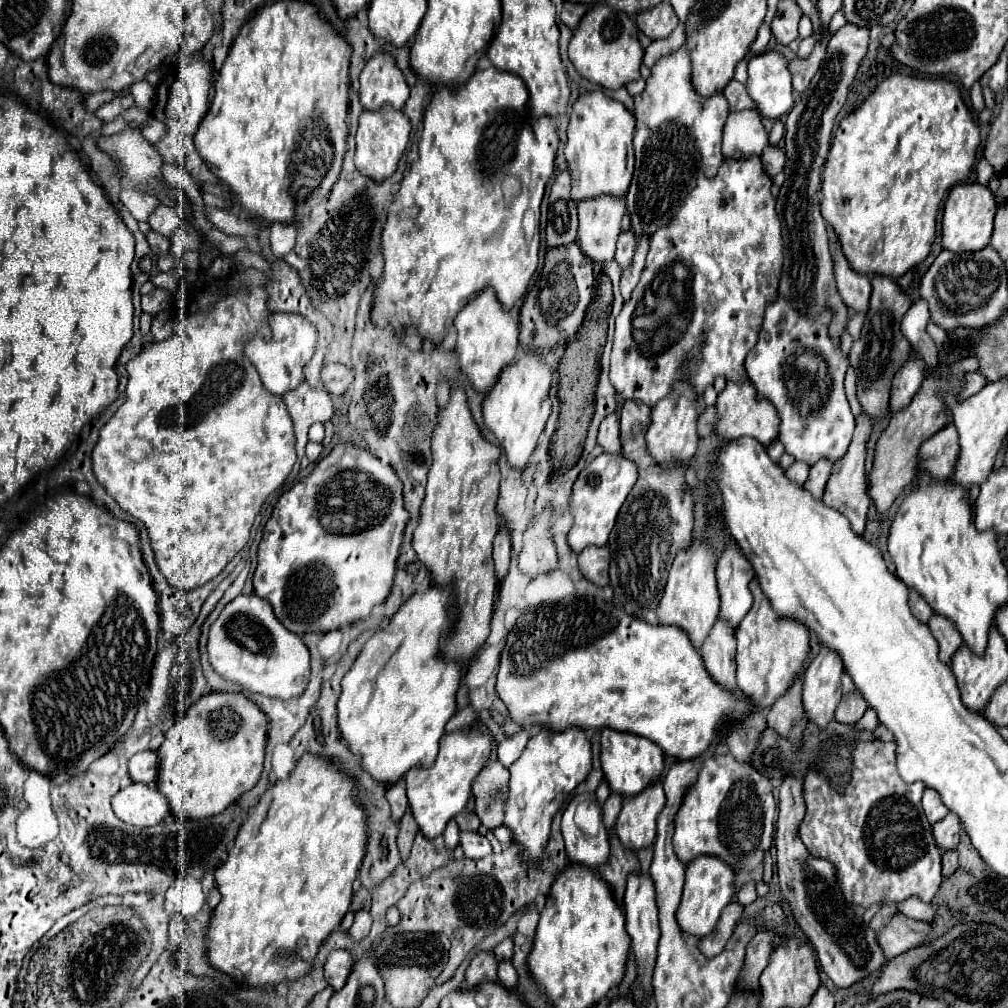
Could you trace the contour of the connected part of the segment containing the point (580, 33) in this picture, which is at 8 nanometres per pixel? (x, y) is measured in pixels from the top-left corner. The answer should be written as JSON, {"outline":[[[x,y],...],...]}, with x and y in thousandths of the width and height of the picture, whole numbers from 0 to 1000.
{"outline":[[[590,3],[574,23],[570,35],[564,41],[564,59],[572,72],[596,86],[614,88],[626,80],[632,80],[638,47],[632,39],[632,27],[622,13],[606,9],[602,3]]]}

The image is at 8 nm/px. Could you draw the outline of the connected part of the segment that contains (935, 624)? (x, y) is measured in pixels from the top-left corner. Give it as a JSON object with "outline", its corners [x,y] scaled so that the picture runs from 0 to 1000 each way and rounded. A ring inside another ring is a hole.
{"outline":[[[926,610],[924,616],[920,618],[920,622],[924,624],[926,632],[932,636],[932,650],[934,652],[945,652],[945,648],[955,640],[951,626],[938,612]]]}

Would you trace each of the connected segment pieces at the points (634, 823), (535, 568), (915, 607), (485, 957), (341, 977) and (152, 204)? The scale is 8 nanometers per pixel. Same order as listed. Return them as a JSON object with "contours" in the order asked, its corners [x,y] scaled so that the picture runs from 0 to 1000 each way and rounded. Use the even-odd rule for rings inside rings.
{"contours":[[[[656,777],[646,779],[630,791],[620,791],[616,807],[610,816],[612,830],[620,842],[634,844],[650,834],[652,809],[660,799],[660,785]]],[[[537,509],[529,515],[527,523],[519,531],[519,543],[515,549],[515,563],[523,570],[545,568],[553,564],[553,547],[545,527],[545,509]]],[[[906,584],[902,586],[902,602],[904,602],[904,608],[906,608],[914,618],[920,618],[922,612],[926,610],[924,600],[920,600],[920,596],[916,596],[916,592],[912,592],[912,588],[908,588]]],[[[475,945],[467,953],[467,957],[463,959],[461,973],[463,973],[465,981],[471,981],[471,979],[475,979],[477,975],[483,975],[483,973],[493,973],[493,953],[491,953],[491,949],[487,945]]],[[[344,941],[328,943],[328,947],[324,949],[324,955],[322,955],[322,969],[332,983],[336,983],[342,977],[350,957],[352,957],[352,951],[350,951],[348,943],[344,943]]],[[[122,188],[120,193],[118,193],[120,201],[130,209],[130,213],[136,217],[136,219],[146,219],[148,211],[156,205],[158,197],[154,193],[144,193],[144,191],[138,191],[134,188]]]]}

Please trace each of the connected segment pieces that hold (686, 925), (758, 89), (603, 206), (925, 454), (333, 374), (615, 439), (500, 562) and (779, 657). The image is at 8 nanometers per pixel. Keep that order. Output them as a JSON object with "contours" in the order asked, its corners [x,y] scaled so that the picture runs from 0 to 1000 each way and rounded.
{"contours":[[[[693,850],[693,854],[686,854],[680,862],[680,880],[678,880],[678,890],[676,898],[672,902],[672,916],[678,926],[689,928],[689,930],[699,930],[703,928],[713,910],[717,900],[725,894],[729,884],[729,866],[717,858],[717,854],[709,854],[709,850]]],[[[771,51],[743,59],[743,78],[739,84],[755,116],[773,118],[787,106],[785,72],[781,59]]],[[[590,195],[574,201],[574,245],[588,261],[602,261],[610,253],[610,241],[616,231],[616,215],[620,211],[620,199],[616,195]]],[[[945,420],[938,422],[932,430],[920,436],[912,445],[912,471],[922,469],[928,477],[938,477],[945,469],[951,451],[949,426]]],[[[324,360],[318,366],[318,378],[328,392],[340,392],[350,380],[350,366],[338,360]]],[[[610,410],[602,412],[594,424],[594,434],[592,439],[602,447],[602,449],[614,449],[614,416]]],[[[495,525],[491,539],[489,539],[489,555],[491,555],[491,568],[493,574],[497,576],[503,566],[505,566],[505,557],[507,557],[507,533],[503,525]]],[[[751,574],[743,578],[743,584],[747,588],[747,602],[735,616],[735,620],[729,626],[731,634],[731,676],[733,684],[753,701],[763,703],[781,684],[787,680],[787,676],[795,670],[797,658],[803,654],[803,624],[797,622],[793,616],[785,616],[777,610],[773,610],[767,602],[761,590],[757,588]]]]}

